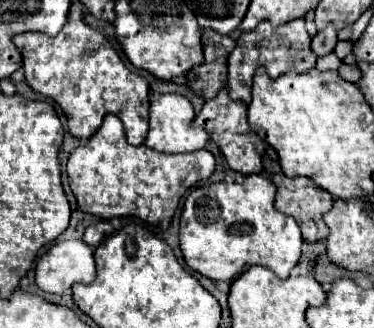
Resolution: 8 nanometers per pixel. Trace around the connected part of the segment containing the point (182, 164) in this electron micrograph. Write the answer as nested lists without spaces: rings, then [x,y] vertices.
[[[107,114],[101,128],[81,146],[77,146],[67,162],[69,186],[77,198],[77,204],[83,212],[109,220],[113,216],[135,216],[147,224],[159,226],[161,230],[169,228],[169,222],[175,214],[175,208],[181,196],[199,180],[207,180],[215,170],[215,158],[209,150],[197,150],[189,154],[163,154],[151,150],[149,146],[131,146],[123,134],[123,124],[115,114]]]

